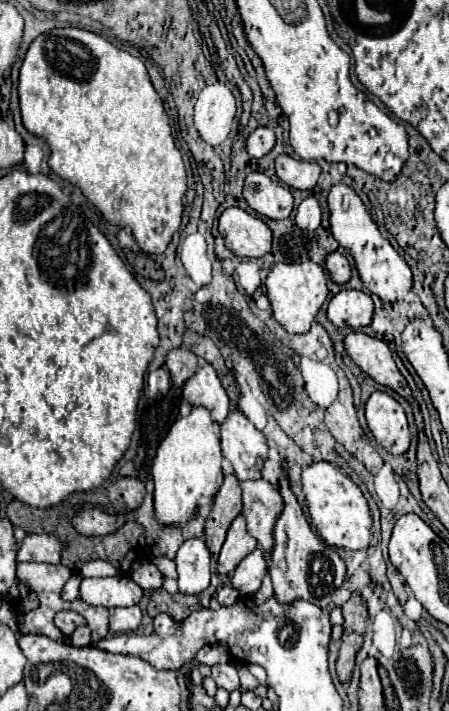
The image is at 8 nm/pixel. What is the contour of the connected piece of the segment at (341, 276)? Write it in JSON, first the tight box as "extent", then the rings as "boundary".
{"extent":[325,252,351,284],"boundary":[[[331,252],[325,256],[325,268],[335,284],[345,284],[351,276],[351,266],[349,266],[347,258],[339,252]]]}

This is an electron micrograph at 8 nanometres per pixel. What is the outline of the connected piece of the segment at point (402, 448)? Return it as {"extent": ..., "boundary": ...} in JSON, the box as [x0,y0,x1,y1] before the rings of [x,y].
{"extent":[365,392,409,454],"boundary":[[[373,392],[365,404],[367,426],[379,446],[391,454],[405,454],[409,448],[409,426],[403,406],[387,392]]]}

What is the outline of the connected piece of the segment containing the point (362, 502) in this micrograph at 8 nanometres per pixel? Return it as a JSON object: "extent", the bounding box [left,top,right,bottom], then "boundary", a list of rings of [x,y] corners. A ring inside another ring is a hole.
{"extent":[301,462,371,550],"boundary":[[[313,462],[301,474],[309,516],[325,544],[341,550],[363,550],[371,542],[371,512],[359,486],[331,462]]]}

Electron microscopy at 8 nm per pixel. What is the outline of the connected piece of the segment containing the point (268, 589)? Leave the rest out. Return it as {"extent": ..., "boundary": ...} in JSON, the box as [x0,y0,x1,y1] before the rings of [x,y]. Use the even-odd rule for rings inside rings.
{"extent":[255,574,273,604],"boundary":[[[267,574],[265,578],[263,578],[263,586],[259,588],[259,592],[255,594],[255,600],[257,600],[257,604],[261,604],[261,600],[269,600],[269,596],[273,594],[273,584],[271,584],[271,576]]]}

